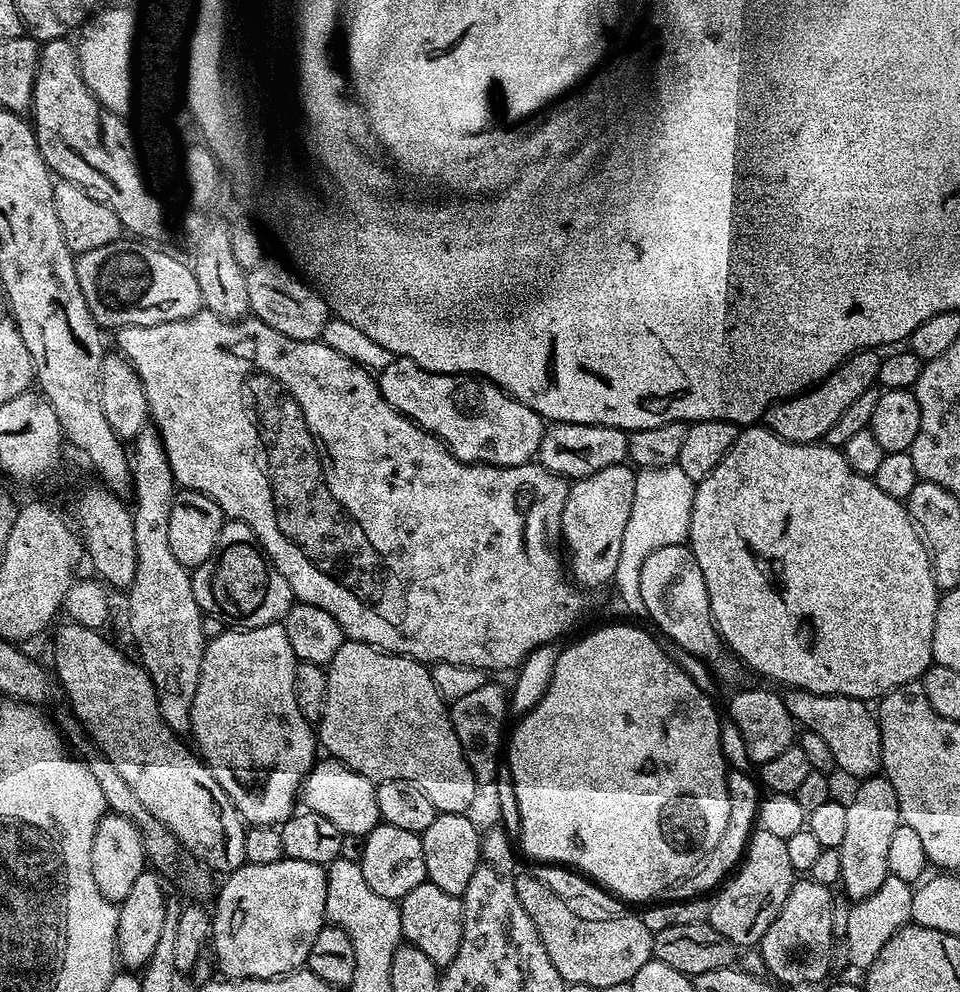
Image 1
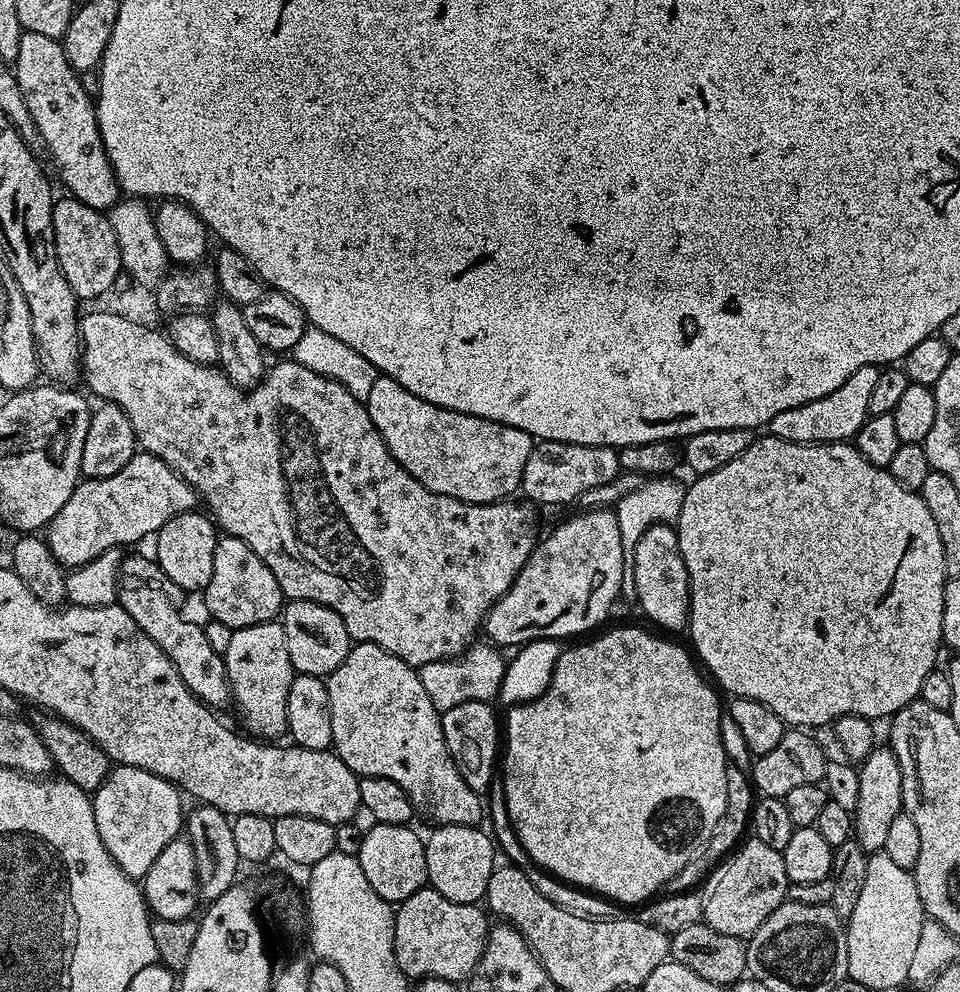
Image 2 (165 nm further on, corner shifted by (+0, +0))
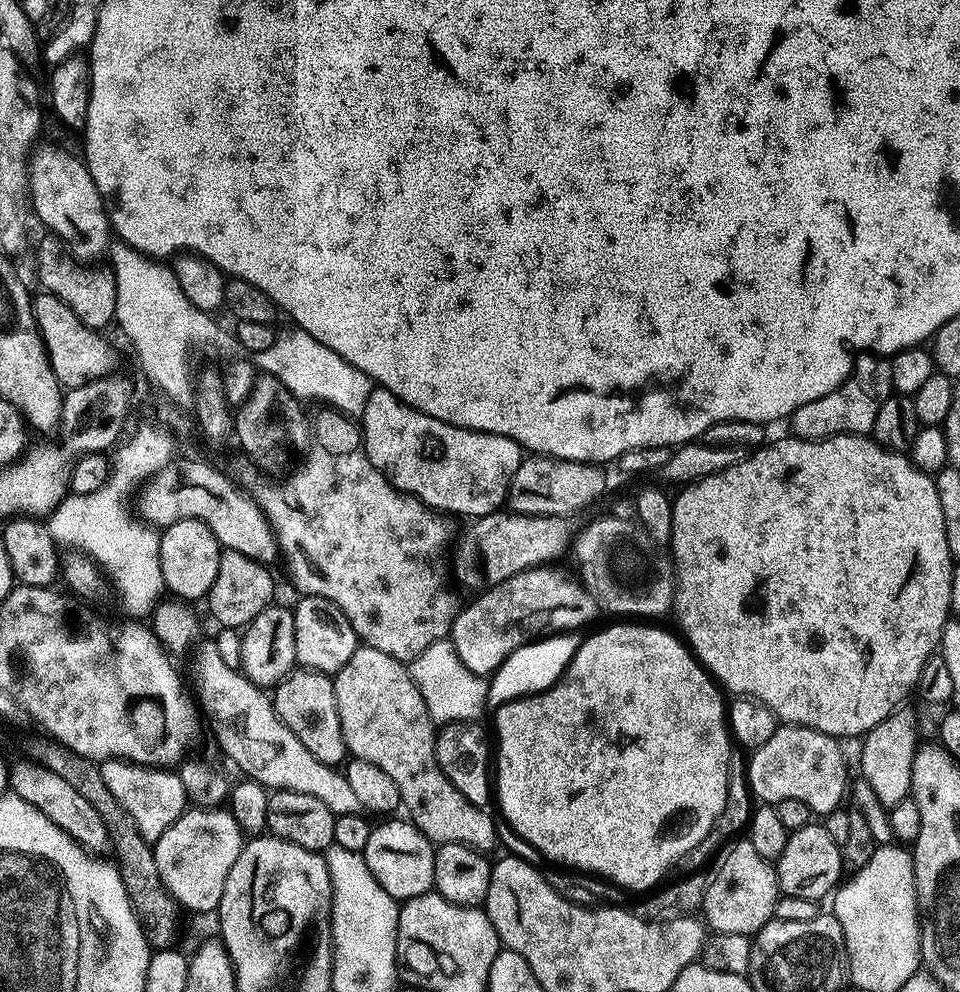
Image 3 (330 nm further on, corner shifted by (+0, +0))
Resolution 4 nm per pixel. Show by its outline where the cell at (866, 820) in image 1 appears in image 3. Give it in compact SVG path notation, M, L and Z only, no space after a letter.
M901 706L890 713L878 726L874 726L862 737L864 745L860 748L859 775L866 782L870 782L870 790L882 802L886 809L898 806L898 802L909 799L912 791L912 767L914 754L918 747L916 740L916 716L908 709Z

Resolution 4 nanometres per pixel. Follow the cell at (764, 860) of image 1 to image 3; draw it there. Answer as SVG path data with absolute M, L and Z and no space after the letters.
M736 838L716 853L711 868L713 873L702 909L703 923L712 932L755 937L760 928L777 915L776 899L782 896L773 861L762 858L748 839Z

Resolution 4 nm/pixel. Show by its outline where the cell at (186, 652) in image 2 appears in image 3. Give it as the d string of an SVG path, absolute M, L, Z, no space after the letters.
M208 642L197 654L192 664L192 676L196 679L195 695L203 719L207 727L208 724L212 727L217 746L244 771L243 775L247 779L256 780L269 790L314 794L320 802L330 806L332 813L339 816L361 811L347 775L315 758L298 741L294 730L290 730L290 726L278 718L272 696L250 682L240 668L226 666L226 662L218 658L215 643Z

